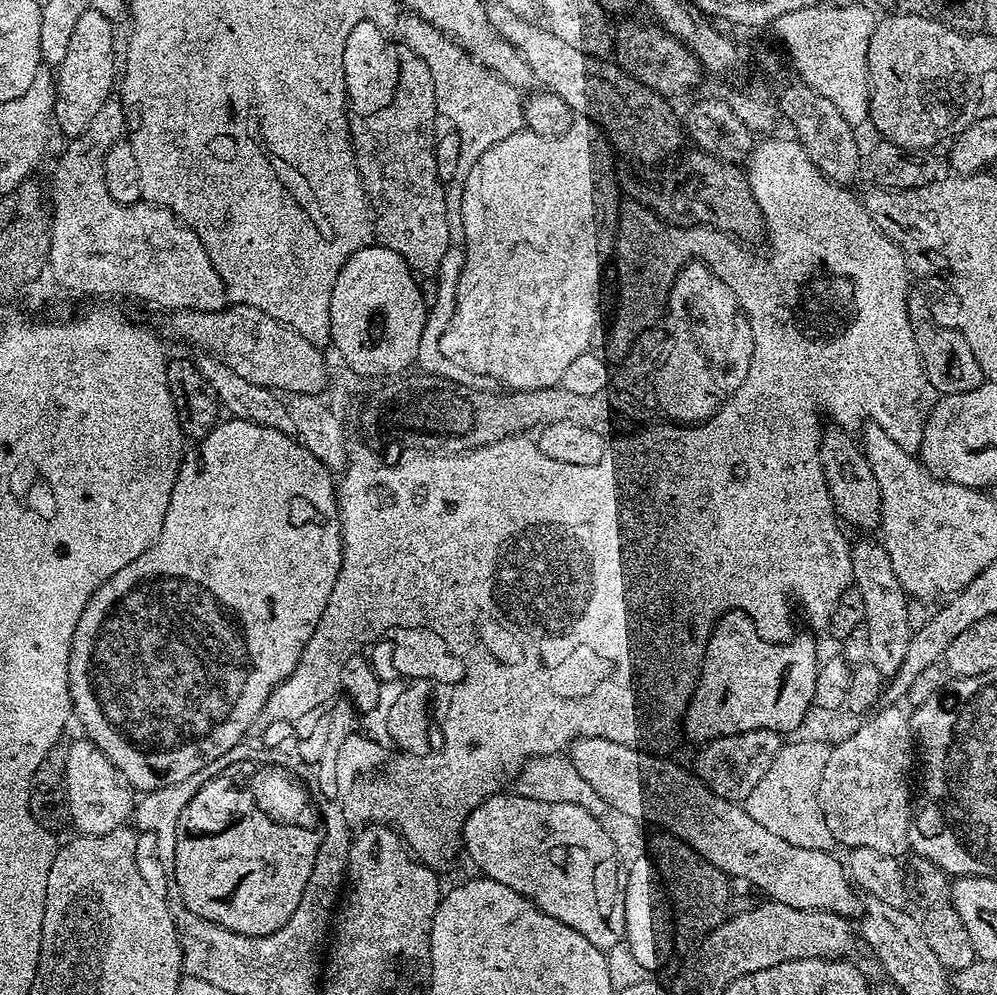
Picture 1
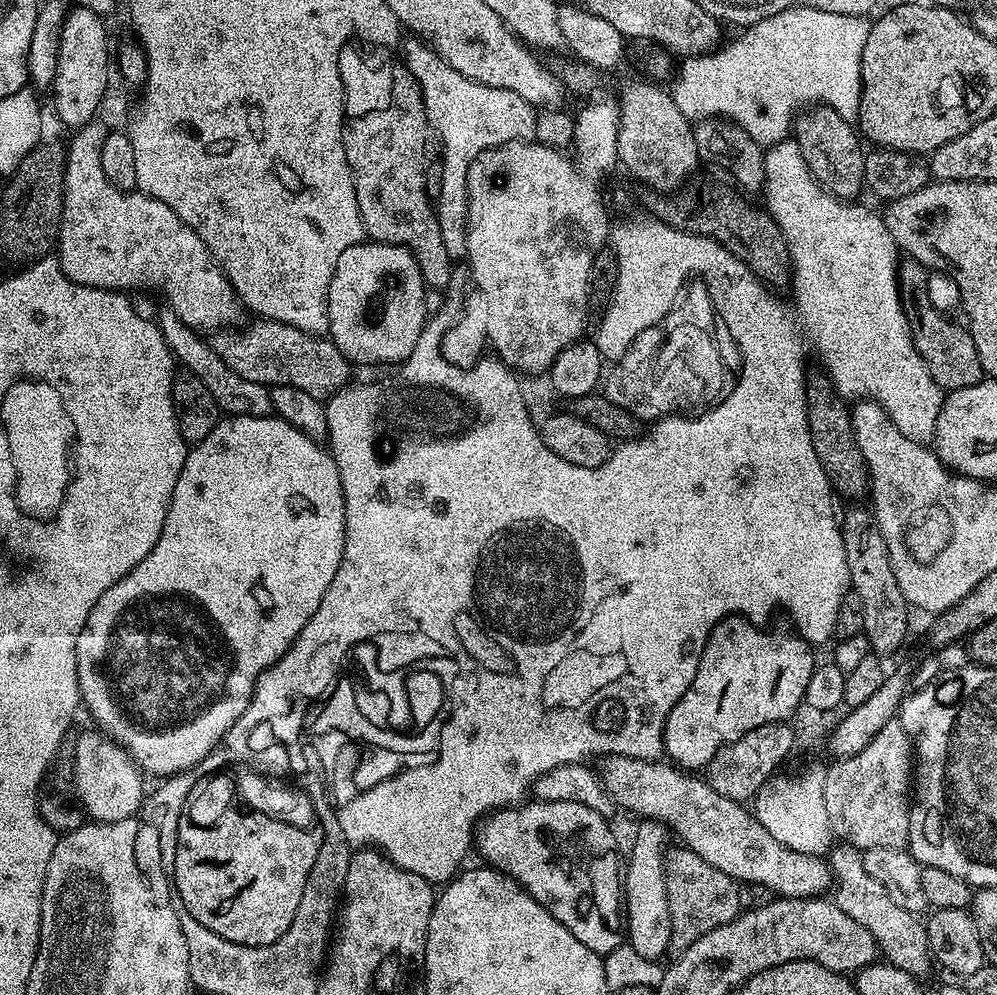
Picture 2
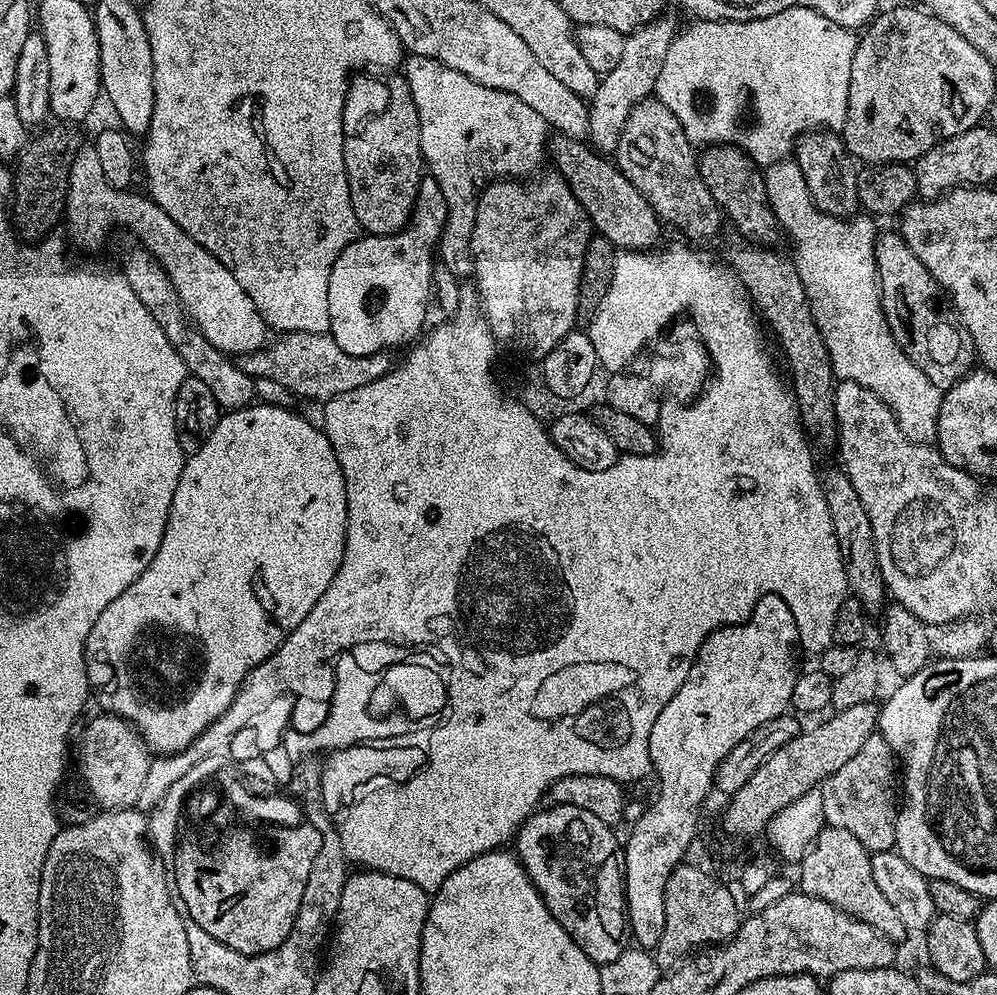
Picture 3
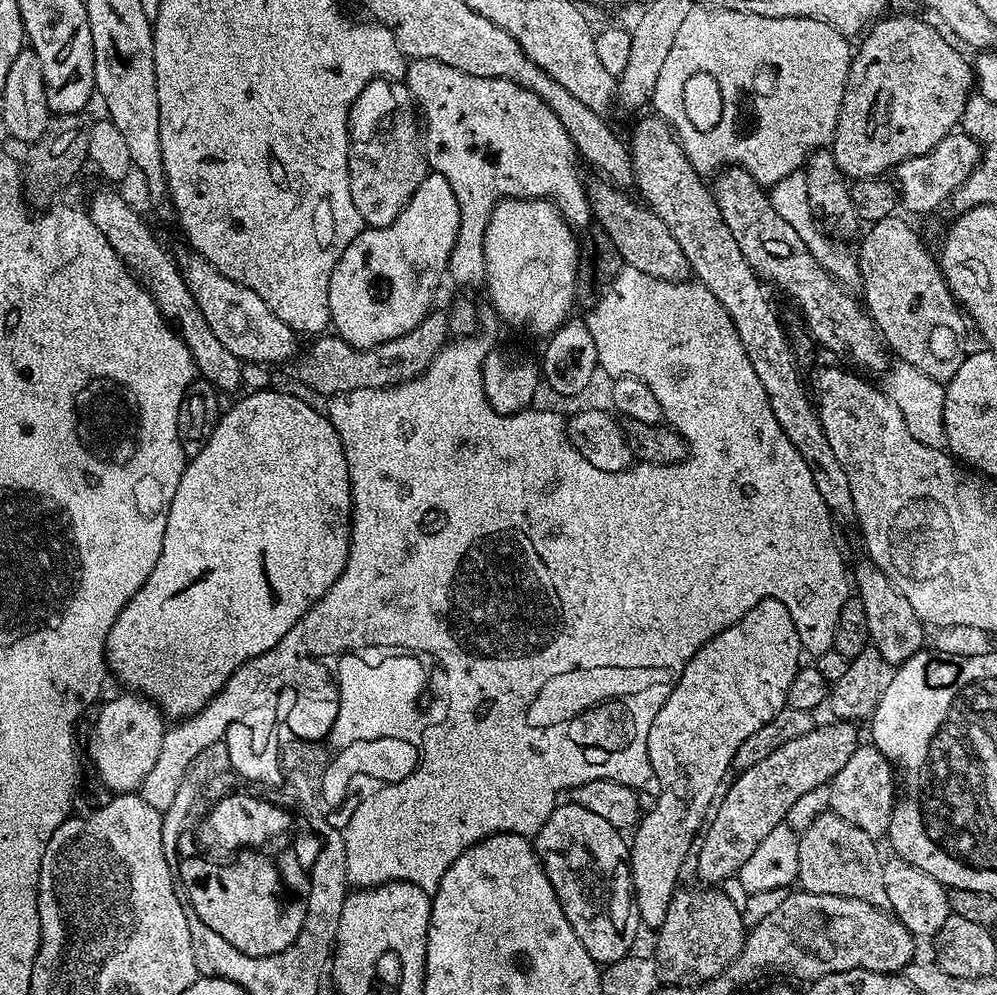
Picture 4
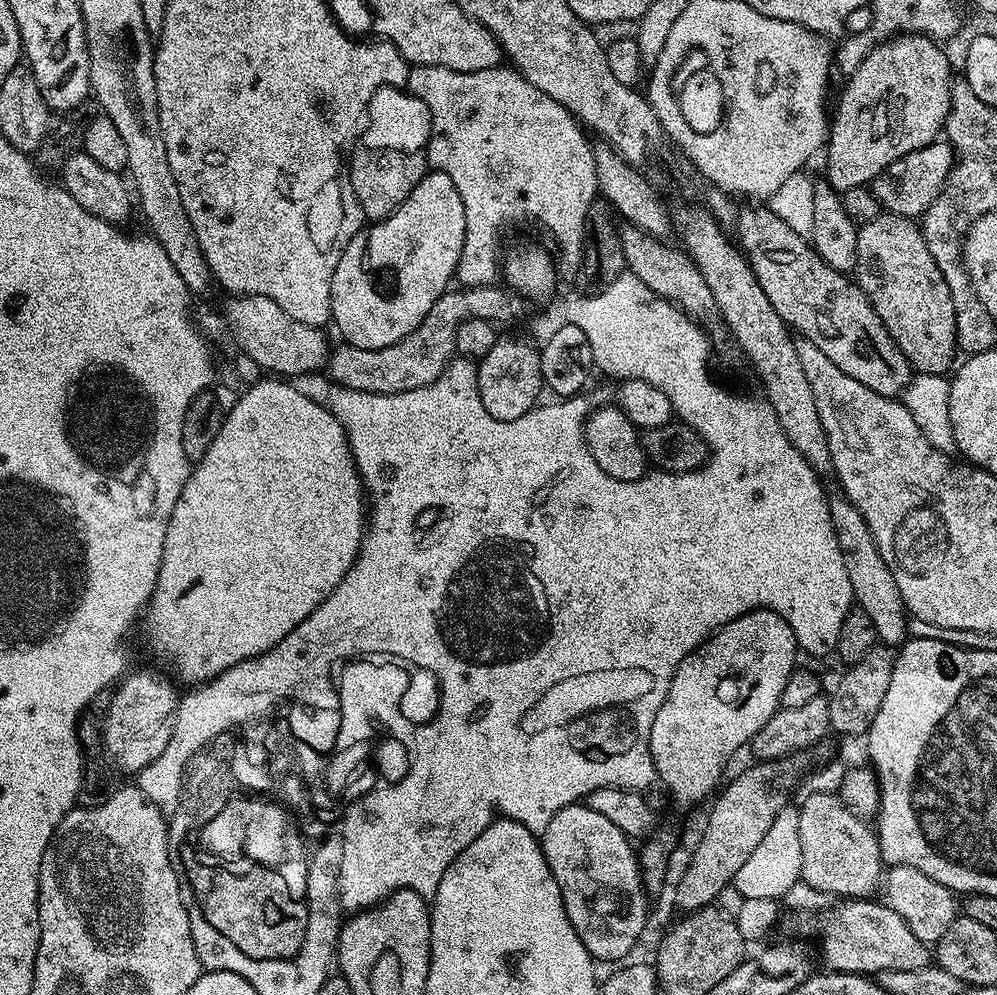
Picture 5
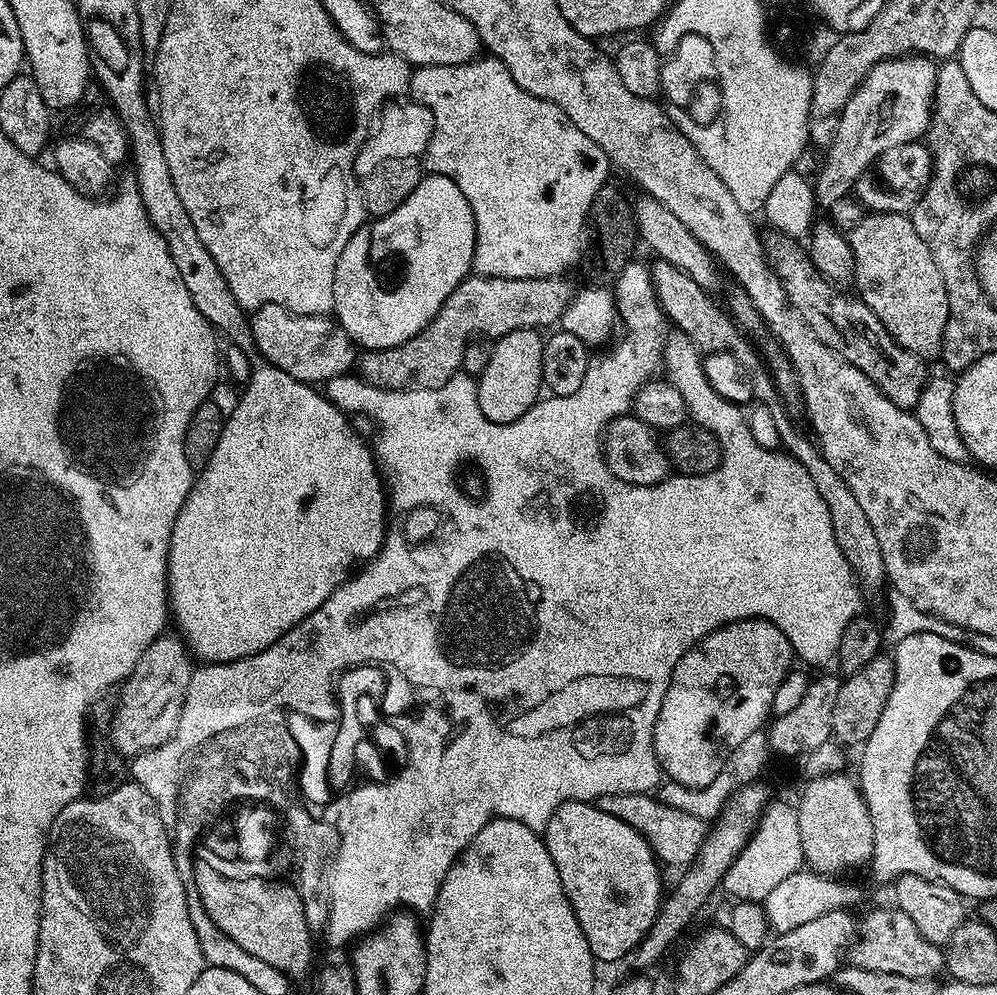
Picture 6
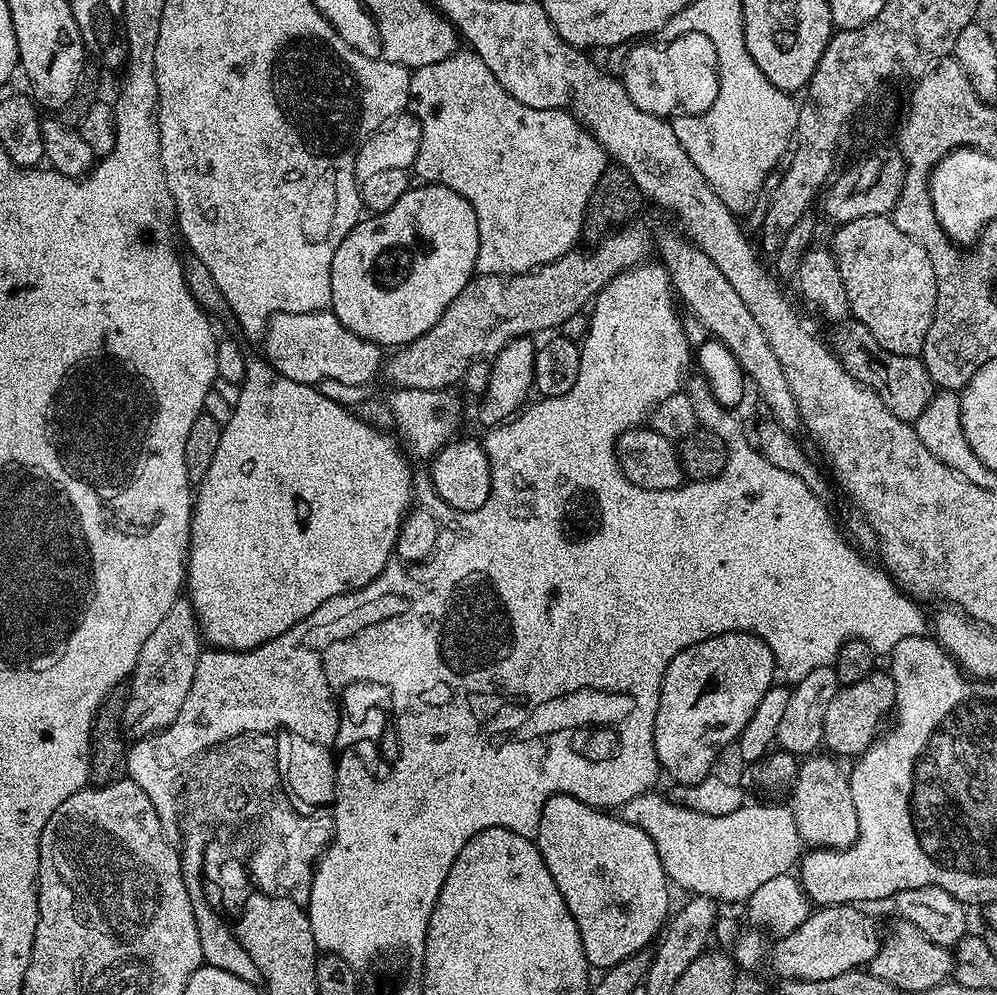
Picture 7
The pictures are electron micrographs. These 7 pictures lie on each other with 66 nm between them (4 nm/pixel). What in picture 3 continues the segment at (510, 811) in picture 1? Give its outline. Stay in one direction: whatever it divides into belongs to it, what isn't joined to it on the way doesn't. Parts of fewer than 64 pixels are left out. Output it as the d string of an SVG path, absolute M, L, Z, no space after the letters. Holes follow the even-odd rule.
M560 804L541 807L532 813L532 817L525 824L520 825L520 831L514 837L514 851L520 860L520 865L534 882L540 892L540 897L546 902L550 914L559 922L566 934L574 938L574 942L589 956L596 965L601 966L612 962L622 954L630 940L630 925L628 922L628 904L624 901L624 884L552 884L552 838L558 838L562 832L572 830L578 822L596 822L594 814L578 806L566 805L566 810L560 810Z

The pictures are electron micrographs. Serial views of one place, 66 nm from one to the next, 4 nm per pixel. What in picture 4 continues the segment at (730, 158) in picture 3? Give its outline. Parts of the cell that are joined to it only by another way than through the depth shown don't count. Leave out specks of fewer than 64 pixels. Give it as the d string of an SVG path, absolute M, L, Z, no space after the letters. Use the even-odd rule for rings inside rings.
M735 166L725 167L716 178L714 195L718 210L722 210L722 218L730 226L742 258L746 258L761 281L773 289L781 288L796 303L797 310L804 315L803 327L821 349L845 352L857 364L857 369L865 368L860 369L865 373L883 373L889 367L890 352L867 307L859 299L856 301L844 289L847 287L818 263L798 230L774 210L765 185L759 184L746 169Z

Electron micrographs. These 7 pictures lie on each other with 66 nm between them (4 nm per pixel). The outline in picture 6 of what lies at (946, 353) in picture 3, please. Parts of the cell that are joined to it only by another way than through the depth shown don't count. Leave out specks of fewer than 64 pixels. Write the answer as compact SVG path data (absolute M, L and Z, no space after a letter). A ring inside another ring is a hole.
M902 212L864 214L861 221L851 228L848 245L851 246L856 259L855 291L864 304L870 306L874 314L878 314L878 322L886 326L886 330L898 342L898 346L921 358L939 357L942 334L946 330L948 317L946 282L942 282L942 274L938 274L938 266L934 266L930 250L926 242L918 238L918 230L914 230L911 219Z

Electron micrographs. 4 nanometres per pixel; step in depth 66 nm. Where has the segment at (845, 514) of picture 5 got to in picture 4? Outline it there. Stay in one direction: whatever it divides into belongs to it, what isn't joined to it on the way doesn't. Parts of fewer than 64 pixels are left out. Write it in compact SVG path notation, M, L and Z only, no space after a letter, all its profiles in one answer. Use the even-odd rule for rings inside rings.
M865 564L852 572L852 582L856 594L862 598L866 620L869 623L870 642L879 650L889 667L897 668L907 662L914 654L923 651L926 644L926 626L916 615L906 597L889 581L883 569Z

